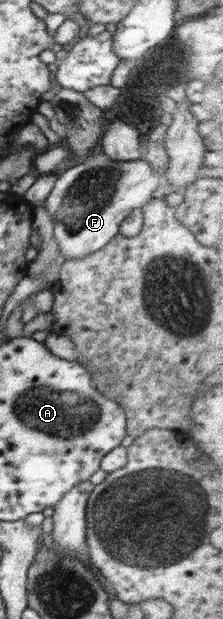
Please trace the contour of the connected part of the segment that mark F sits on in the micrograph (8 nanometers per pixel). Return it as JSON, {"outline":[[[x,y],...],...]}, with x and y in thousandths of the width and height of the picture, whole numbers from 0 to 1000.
{"outline":[[[448,231],[430,234],[422,246],[377,262],[278,279],[251,288],[242,302],[206,318],[215,342],[242,354],[242,381],[274,412],[300,422],[368,418],[448,402],[462,402],[525,378],[556,352],[592,344],[623,344],[646,330],[682,320],[682,312],[717,299],[749,297],[749,270],[691,273],[650,255],[610,260],[502,260],[453,244]]]}

